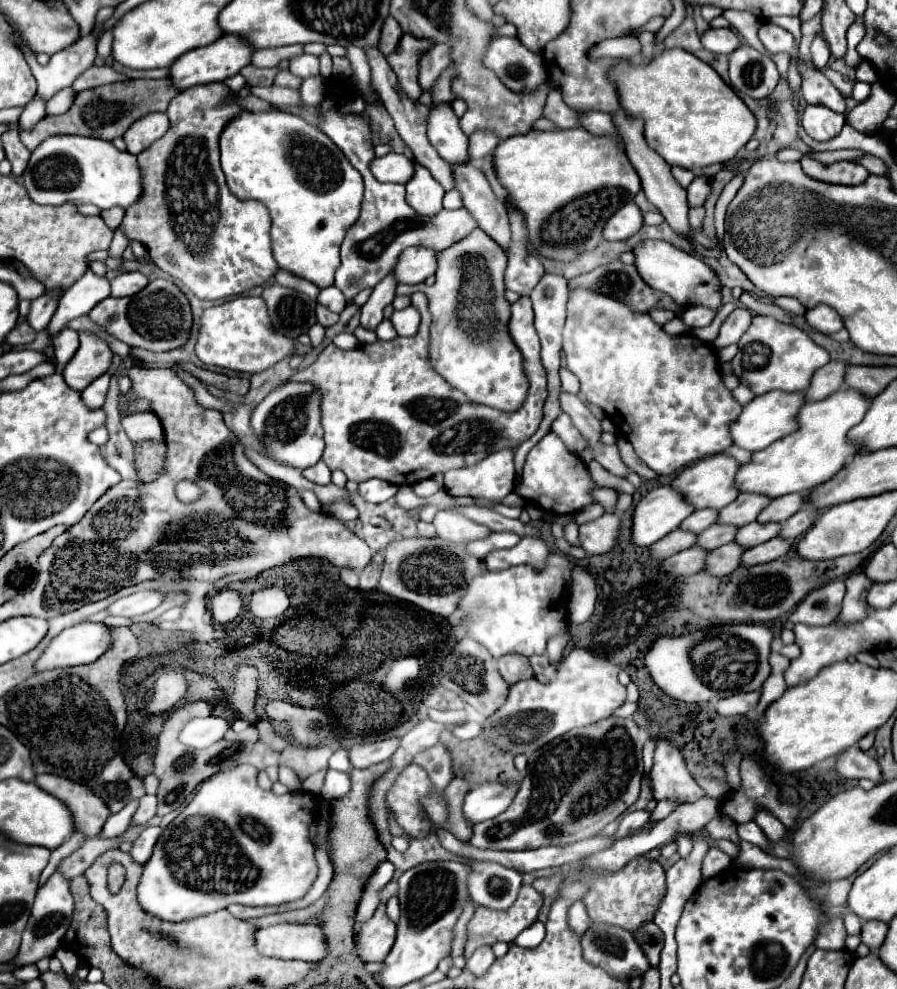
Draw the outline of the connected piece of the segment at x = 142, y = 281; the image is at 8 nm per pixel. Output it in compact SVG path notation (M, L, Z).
M123 272L111 282L111 296L113 298L123 298L123 296L133 296L141 292L149 280L141 272Z

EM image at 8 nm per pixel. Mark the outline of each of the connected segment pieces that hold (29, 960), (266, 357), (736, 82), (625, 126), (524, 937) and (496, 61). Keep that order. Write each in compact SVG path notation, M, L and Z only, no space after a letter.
M55 872L39 890L35 896L35 904L29 916L29 922L23 930L23 944L21 950L17 954L17 958L13 960L13 964L25 966L25 964L35 964L41 958L49 958L61 944L61 938L65 936L69 922L71 922L71 914L73 914L73 898L69 892L69 882Z
M241 296L219 306L211 306L203 312L199 320L195 354L203 364L213 364L245 374L257 374L271 368L285 356L295 354L295 340L273 328L265 302L261 298Z
M743 44L729 56L729 78L737 92L761 100L775 90L779 72L769 56Z
M623 110L613 112L613 118L617 120L617 128L621 128L621 136L625 136L625 152L627 152L627 158L629 158L629 162L633 164L635 172L637 172L639 178L641 178L641 186L643 186L643 192L645 192L647 200L649 200L653 206L657 206L657 210L663 214L663 218L669 222L669 226L671 226L675 232L687 234L687 232L691 230L691 228L689 228L689 222L687 222L687 212L689 212L687 190L677 184L677 180L675 180L673 174L671 174L671 166L669 166L655 150L651 150L651 148L645 144L641 120L629 118Z
M535 922L533 926L523 930L515 938L515 944L521 946L521 948L535 948L535 946L539 946L543 942L543 938L545 938L545 926L541 922Z
M497 36L493 40L485 56L485 66L491 68L513 92L533 92L547 80L541 56L509 36Z

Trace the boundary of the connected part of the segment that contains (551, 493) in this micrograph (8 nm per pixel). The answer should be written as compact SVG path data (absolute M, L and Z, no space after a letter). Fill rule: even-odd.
M549 432L539 444L535 444L525 460L525 468L519 480L519 496L527 502L535 502L551 514L569 514L581 510L585 504L591 504L593 498L589 490L597 484L591 480L587 466L581 458L565 448L561 438ZM553 500L553 502L551 502Z

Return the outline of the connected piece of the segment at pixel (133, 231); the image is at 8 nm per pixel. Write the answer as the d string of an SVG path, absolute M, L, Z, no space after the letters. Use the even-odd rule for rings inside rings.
M223 82L195 86L179 92L167 108L171 122L167 134L137 156L143 170L145 198L125 210L125 218L117 228L129 240L141 242L163 272L181 280L201 300L239 296L255 286L263 286L279 270L271 254L269 210L259 200L239 200L233 196L225 184L225 174L219 162L219 136L223 128L243 112L245 108L235 102L235 92ZM169 252L173 254L175 264L167 260Z

